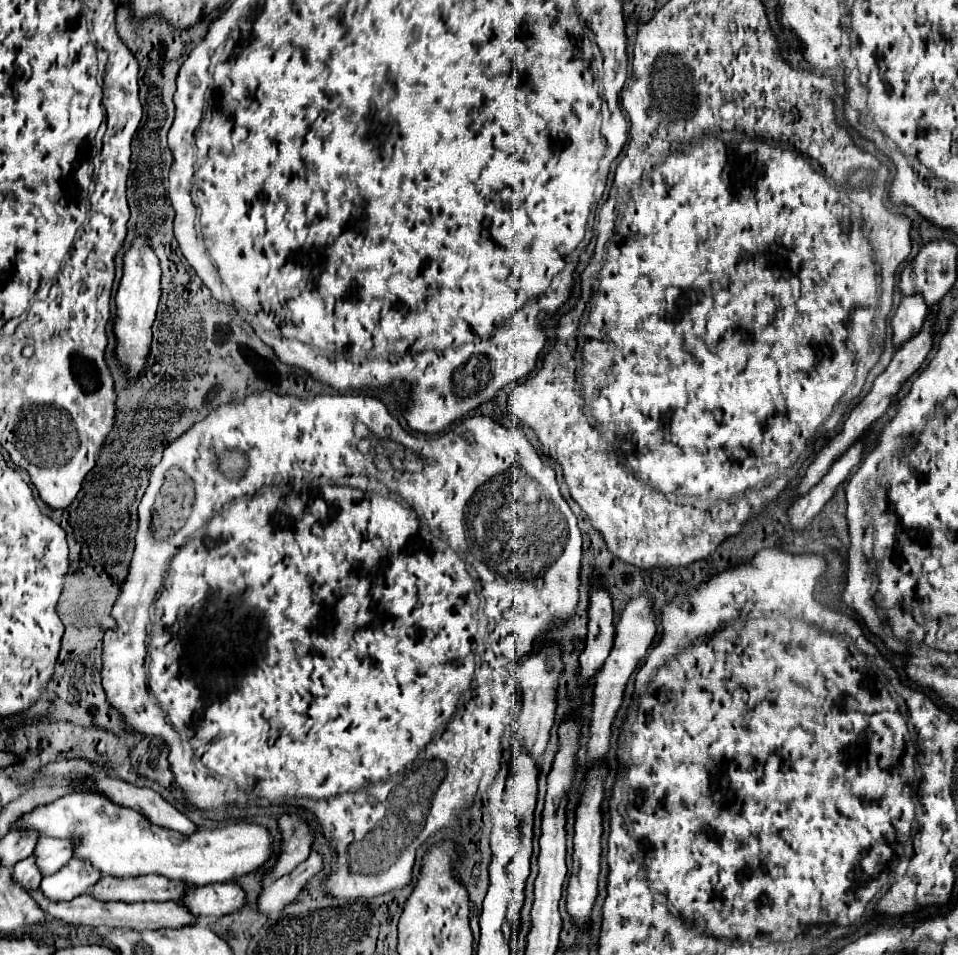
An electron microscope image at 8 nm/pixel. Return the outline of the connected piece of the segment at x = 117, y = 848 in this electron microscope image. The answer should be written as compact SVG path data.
M79 791L39 805L13 823L15 831L37 831L43 837L75 841L73 859L89 861L99 873L113 877L139 877L159 871L157 875L189 885L227 883L261 867L271 857L271 837L265 827L255 823L235 823L213 831L201 828L191 835L158 827L133 809Z

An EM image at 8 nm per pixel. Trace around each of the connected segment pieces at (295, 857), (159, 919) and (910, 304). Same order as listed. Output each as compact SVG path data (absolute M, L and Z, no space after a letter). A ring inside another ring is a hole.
M283 815L279 821L279 833L281 833L281 853L277 855L275 865L263 875L263 881L277 879L293 871L299 863L303 863L311 853L311 827L295 815Z
M29 891L43 911L47 911L51 917L67 921L71 925L89 925L89 927L135 927L135 929L153 929L153 927L183 927L183 923L195 923L193 915L181 907L181 903L165 901L165 903L119 903L119 901L97 901L91 895L79 895L77 899L69 903L49 903L41 895L41 891Z
M919 293L903 297L903 301L901 301L901 305L891 321L893 341L897 347L901 347L901 343L911 339L915 335L915 331L921 329L927 313L929 313L929 307Z

